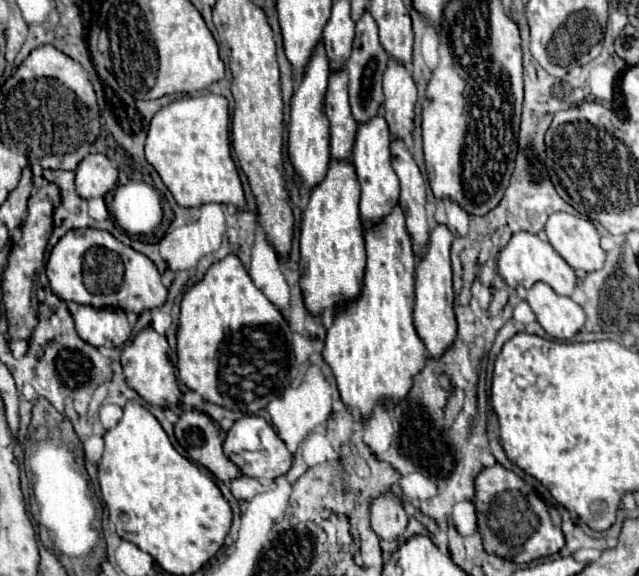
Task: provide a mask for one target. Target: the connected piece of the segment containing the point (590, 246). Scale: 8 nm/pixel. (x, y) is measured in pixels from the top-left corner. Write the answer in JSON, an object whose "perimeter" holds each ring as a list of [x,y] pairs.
{"perimeter":[[[552,213],[544,231],[550,245],[572,269],[582,269],[586,273],[602,269],[606,253],[602,251],[600,235],[588,217]]]}

